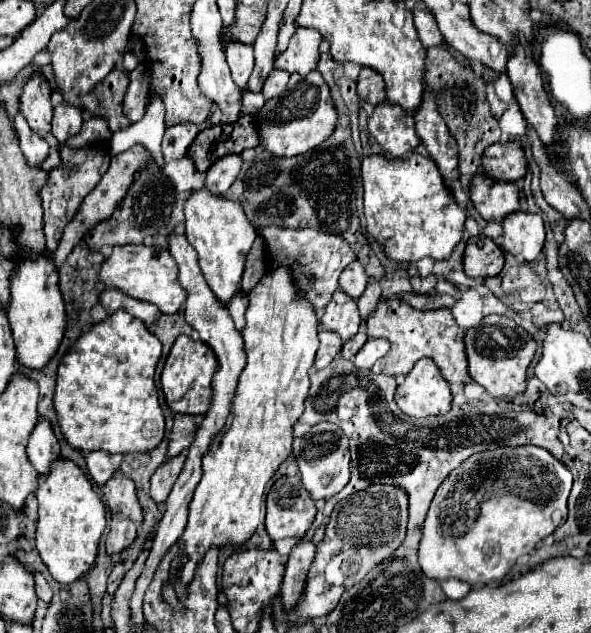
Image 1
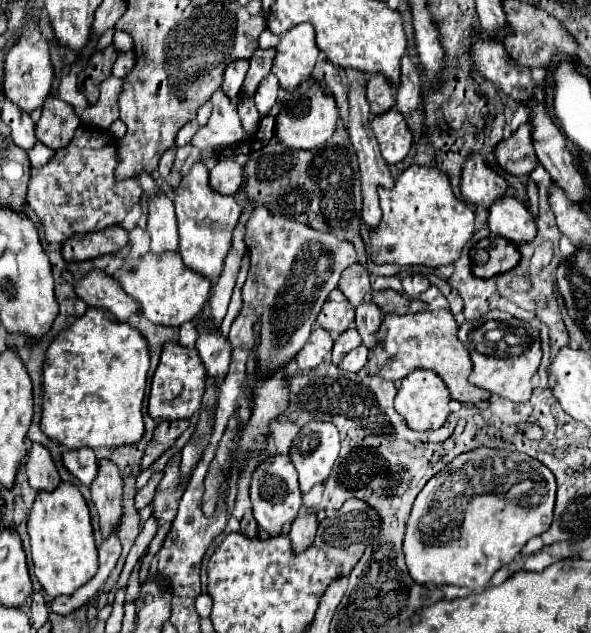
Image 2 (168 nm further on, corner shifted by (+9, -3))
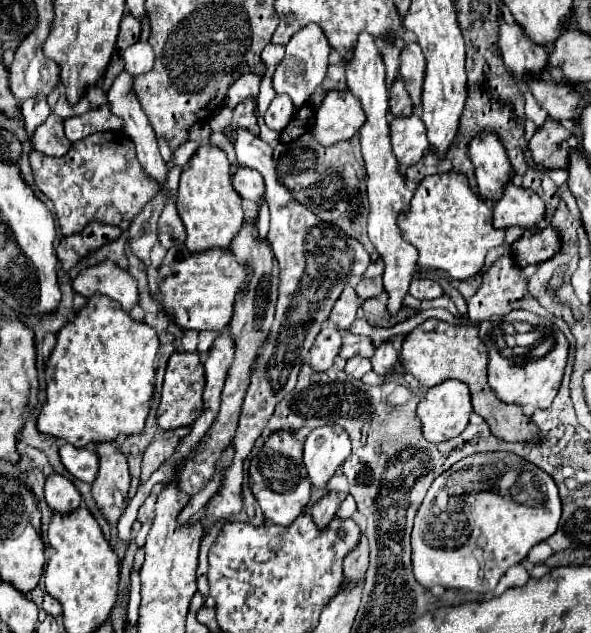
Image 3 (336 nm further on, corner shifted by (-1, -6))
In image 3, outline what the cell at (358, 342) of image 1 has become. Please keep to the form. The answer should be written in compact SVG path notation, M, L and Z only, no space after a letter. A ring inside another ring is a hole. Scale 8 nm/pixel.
M345 332L343 336L343 346L339 356L343 360L349 360L353 356L363 356L363 358L371 358L373 356L373 342L365 336L357 336L351 332Z

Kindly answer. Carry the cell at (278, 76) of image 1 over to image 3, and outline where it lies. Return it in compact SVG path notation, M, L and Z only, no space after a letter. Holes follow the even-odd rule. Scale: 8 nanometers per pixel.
M275 96L263 118L271 130L283 132L283 128L287 128L287 124L293 120L293 116L295 116L295 106L291 104L291 98Z

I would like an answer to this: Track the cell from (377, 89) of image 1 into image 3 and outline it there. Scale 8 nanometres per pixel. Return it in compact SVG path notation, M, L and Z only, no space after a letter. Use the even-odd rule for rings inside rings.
M395 80L393 88L391 88L389 110L393 116L411 116L413 114L413 102L411 102L409 92L405 90L405 84L401 80Z

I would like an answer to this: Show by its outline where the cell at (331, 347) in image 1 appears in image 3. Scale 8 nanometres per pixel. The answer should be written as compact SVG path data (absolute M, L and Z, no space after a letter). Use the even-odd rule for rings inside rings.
M325 322L315 344L309 350L309 364L313 370L327 370L333 366L335 356L339 354L343 332L335 324Z

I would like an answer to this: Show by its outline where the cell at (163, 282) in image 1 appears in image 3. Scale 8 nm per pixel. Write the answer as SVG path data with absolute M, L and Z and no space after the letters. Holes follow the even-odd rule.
M175 246L167 252L163 266L159 268L159 288L161 288L161 304L165 312L185 330L225 330L233 316L235 298L239 292L249 288L251 264L243 264L235 260L233 252L199 252L199 256L191 256L187 248Z

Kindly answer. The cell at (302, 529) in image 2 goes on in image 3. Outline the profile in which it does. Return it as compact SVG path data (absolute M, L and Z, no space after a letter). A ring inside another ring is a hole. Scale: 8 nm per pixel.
M327 492L319 502L315 502L315 504L311 506L313 520L315 520L315 524L317 524L319 528L325 528L325 526L333 520L337 508L339 508L341 502L343 502L341 496L345 496L345 494L343 494L343 492Z

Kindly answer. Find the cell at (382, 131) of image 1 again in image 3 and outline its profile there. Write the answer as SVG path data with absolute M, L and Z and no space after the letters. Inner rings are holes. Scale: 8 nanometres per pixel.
M415 114L409 118L393 118L391 142L393 142L393 152L399 164L407 168L417 164L429 148L423 120Z

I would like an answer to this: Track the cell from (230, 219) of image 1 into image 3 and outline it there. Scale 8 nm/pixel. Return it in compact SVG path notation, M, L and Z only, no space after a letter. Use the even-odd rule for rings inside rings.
M201 144L195 156L185 164L177 190L177 212L185 224L189 252L203 252L207 248L229 248L233 236L243 226L241 196L231 184L231 164L225 152L213 144Z

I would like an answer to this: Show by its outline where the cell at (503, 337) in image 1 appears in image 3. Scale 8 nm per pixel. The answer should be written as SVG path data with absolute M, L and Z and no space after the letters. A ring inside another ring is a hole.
M515 310L499 322L481 322L479 336L489 352L489 386L493 392L507 404L549 408L559 392L567 366L569 342L565 334L549 322L549 318ZM517 322L529 322L527 328L533 330L529 334L519 334L515 328Z

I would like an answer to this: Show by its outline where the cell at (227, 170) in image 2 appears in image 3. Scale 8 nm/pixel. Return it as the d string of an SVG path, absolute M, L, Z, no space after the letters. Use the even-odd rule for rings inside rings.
M239 168L233 174L233 188L239 192L241 198L251 200L251 202L257 202L259 196L265 194L263 176L259 176L259 172L251 168Z

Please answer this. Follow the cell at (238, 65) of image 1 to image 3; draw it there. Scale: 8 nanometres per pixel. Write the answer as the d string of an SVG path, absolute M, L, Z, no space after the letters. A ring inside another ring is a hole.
M245 74L241 78L235 80L235 84L229 88L227 92L227 98L225 98L225 106L227 108L235 108L241 100L245 98L253 98L257 100L259 96L259 84L261 84L261 78L255 76L255 74Z

